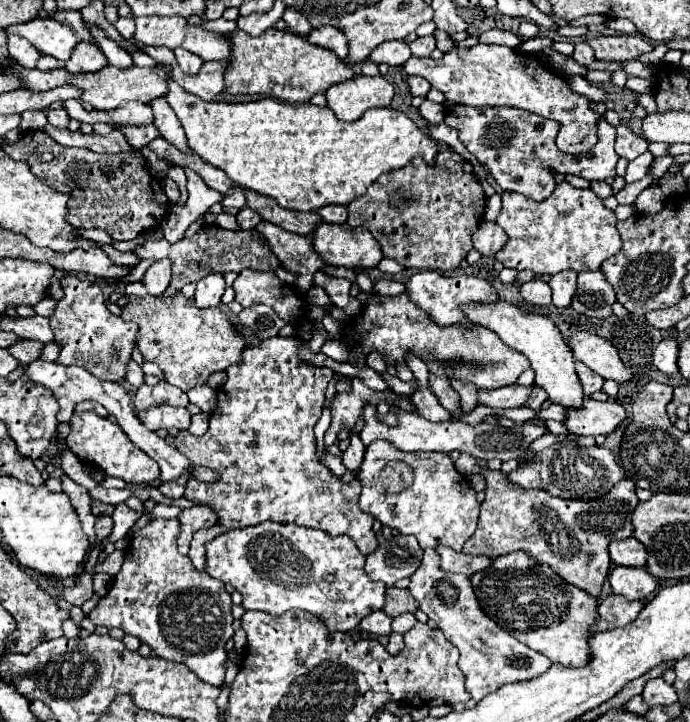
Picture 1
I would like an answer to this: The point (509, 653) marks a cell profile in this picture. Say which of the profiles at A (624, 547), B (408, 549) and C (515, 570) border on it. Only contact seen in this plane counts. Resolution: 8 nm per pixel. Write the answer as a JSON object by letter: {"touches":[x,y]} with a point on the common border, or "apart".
{"A":"apart","B":{"touches":[419,564]},"C":{"touches":[502,627]}}

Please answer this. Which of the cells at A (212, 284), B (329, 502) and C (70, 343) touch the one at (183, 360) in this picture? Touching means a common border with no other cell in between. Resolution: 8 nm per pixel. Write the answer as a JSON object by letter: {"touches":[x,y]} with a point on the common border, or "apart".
{"A":{"touches":[204,308]},"B":{"touches":[236,363]},"C":{"touches":[134,322]}}

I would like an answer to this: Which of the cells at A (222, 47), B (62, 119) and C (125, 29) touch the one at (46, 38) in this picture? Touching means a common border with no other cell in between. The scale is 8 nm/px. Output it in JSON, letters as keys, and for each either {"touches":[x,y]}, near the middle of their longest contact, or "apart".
{"A":"apart","B":"apart","C":"apart"}

